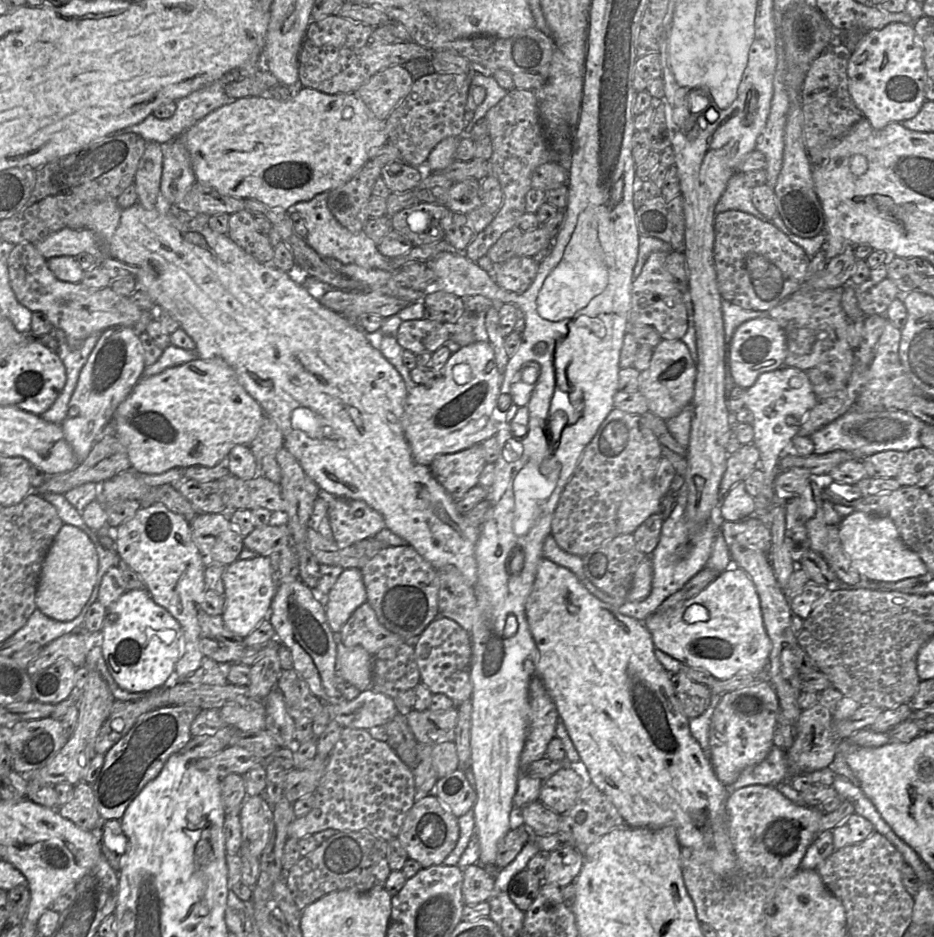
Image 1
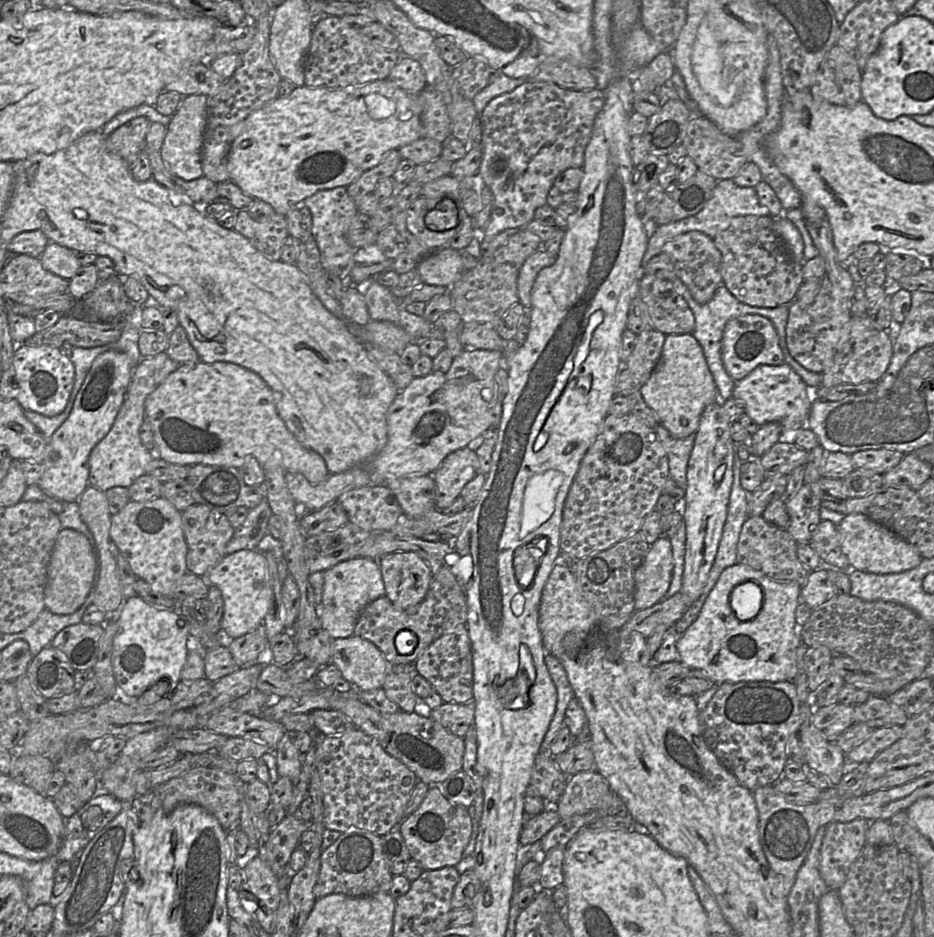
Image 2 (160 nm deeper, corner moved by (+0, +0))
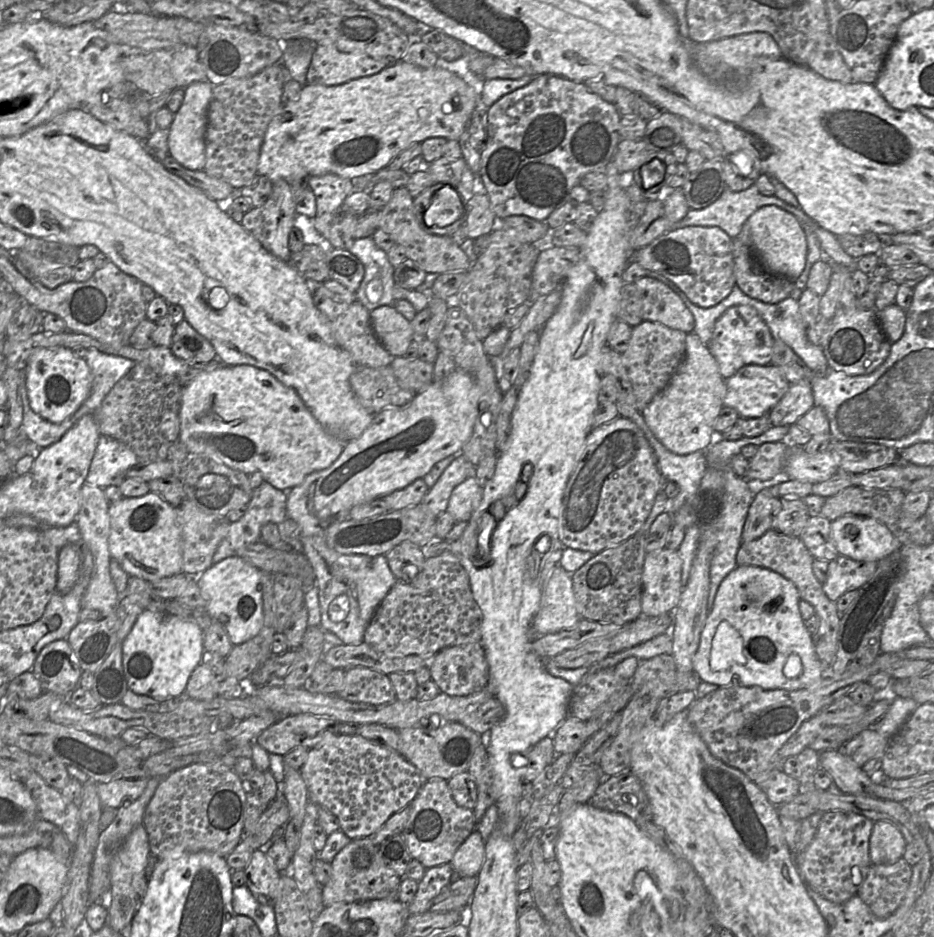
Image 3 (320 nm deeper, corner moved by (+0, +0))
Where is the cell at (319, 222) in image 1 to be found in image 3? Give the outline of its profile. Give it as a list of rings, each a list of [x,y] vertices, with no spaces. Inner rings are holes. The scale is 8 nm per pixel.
[[[331,173],[310,176],[307,186],[316,198],[314,227],[324,236],[335,212],[341,208],[344,199],[354,192],[354,186],[351,179]]]

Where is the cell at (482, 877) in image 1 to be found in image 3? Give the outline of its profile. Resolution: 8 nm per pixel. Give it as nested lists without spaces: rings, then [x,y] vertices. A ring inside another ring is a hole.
[[[464,877],[449,883],[432,900],[430,912],[461,911],[469,905],[477,886],[477,877]]]

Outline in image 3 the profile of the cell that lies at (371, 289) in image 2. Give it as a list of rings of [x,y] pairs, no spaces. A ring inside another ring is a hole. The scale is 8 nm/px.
[[[370,236],[353,240],[347,250],[361,261],[365,269],[360,287],[356,291],[357,300],[369,311],[380,306],[393,305],[395,267],[389,262],[387,253]]]

